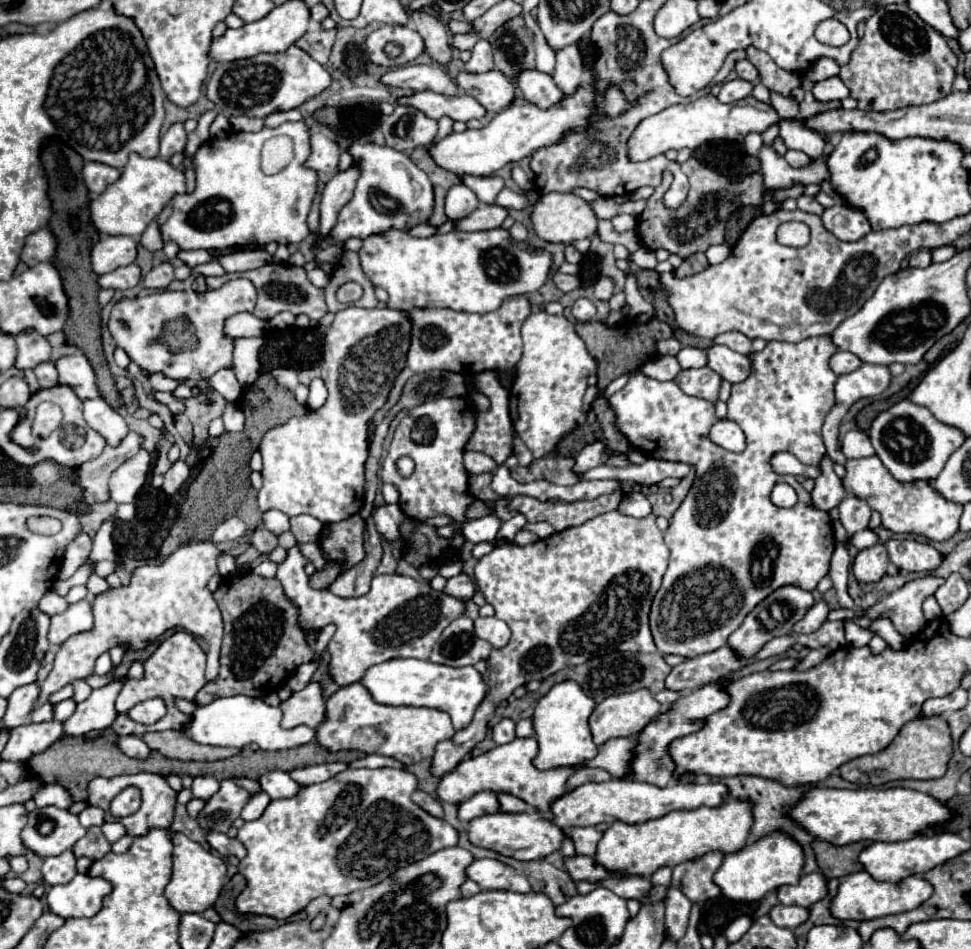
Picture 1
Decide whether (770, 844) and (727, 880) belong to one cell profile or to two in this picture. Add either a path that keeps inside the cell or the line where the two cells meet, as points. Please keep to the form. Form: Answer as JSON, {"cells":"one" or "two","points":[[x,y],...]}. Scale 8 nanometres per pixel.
{"cells":"one","points":[[738,866]]}

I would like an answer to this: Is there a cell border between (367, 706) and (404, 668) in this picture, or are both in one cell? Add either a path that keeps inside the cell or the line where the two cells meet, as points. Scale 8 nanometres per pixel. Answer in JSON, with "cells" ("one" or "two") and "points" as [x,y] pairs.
{"cells":"two","points":[[361,682],[369,690],[369,693],[371,693],[377,703],[390,706],[430,707],[445,711],[446,714],[450,715],[453,727],[456,730]]}

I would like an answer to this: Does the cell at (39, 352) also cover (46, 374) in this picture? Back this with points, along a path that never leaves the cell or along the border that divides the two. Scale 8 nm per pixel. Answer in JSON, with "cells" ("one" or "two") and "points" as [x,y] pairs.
{"cells":"two","points":[[34,370],[39,365],[41,365],[41,363],[50,362]]}

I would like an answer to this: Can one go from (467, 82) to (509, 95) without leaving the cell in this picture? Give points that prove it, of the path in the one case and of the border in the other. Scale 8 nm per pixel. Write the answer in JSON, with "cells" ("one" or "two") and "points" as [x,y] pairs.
{"cells":"one","points":[[495,90]]}

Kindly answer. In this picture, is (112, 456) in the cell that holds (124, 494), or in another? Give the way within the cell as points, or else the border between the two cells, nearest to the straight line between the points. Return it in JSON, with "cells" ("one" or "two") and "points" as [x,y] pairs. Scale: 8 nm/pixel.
{"cells":"two","points":[[110,500],[110,476],[123,463],[125,463],[125,461],[128,461],[129,459],[131,459],[131,457],[137,455],[137,453],[143,448]]}

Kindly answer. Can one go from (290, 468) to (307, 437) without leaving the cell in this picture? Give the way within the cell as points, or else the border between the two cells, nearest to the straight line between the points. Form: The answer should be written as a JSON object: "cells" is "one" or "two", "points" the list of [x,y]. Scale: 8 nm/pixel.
{"cells":"one","points":[[291,450]]}

